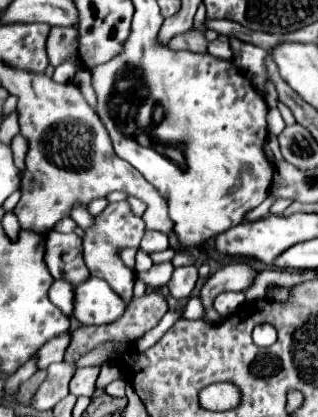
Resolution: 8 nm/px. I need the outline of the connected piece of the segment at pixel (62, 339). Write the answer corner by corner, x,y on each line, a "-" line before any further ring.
63,332
55,338
51,338
49,342
45,342
41,348
39,348
39,368
47,368
51,362
59,362
63,360
63,354
69,346
69,332

